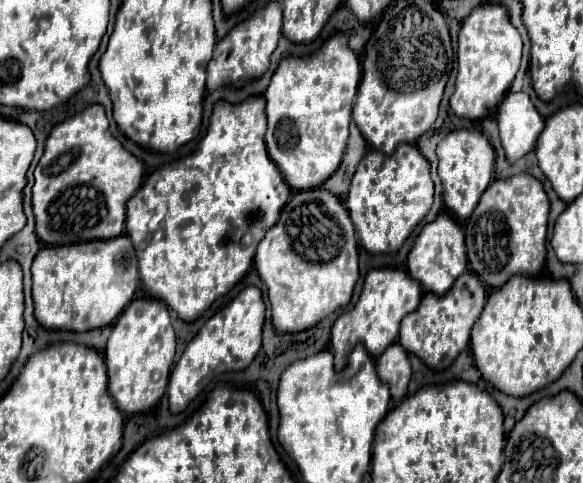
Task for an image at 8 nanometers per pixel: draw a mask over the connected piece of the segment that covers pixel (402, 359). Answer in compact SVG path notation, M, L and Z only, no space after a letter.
M398 342L388 346L388 350L384 350L380 358L376 358L376 370L378 370L378 378L390 386L392 400L396 402L402 400L406 396L412 368L404 348Z

